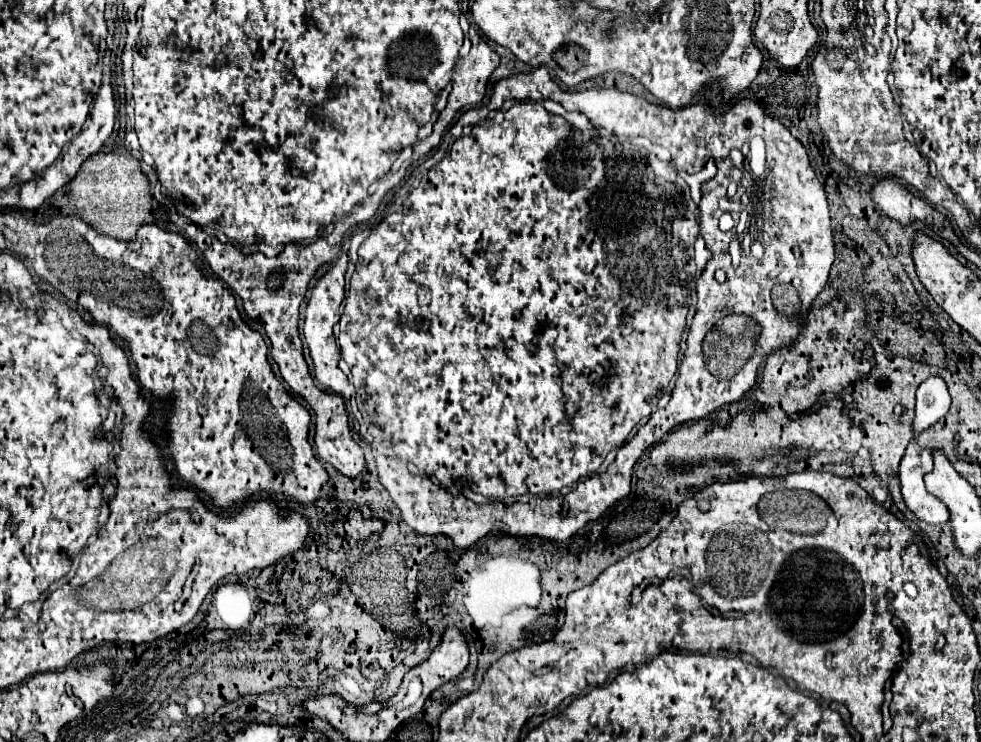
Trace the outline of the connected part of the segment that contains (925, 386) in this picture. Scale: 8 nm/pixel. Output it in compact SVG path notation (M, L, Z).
M930 376L926 382L920 384L916 392L916 416L912 422L912 430L924 432L936 420L944 418L944 414L950 408L950 394L948 386L940 376Z

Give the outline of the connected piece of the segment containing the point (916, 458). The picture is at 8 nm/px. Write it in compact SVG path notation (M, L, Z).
M910 440L906 454L900 462L900 482L902 496L908 508L926 524L946 524L948 508L924 486L924 474L932 470L932 452L918 446L916 440Z

